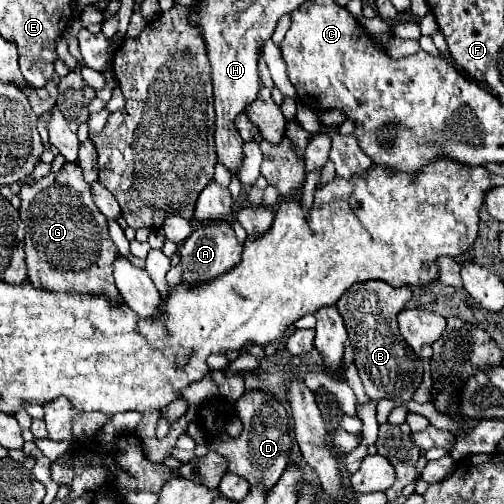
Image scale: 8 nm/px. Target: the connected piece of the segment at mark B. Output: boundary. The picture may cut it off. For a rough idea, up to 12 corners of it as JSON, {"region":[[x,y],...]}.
{"region":[[354,284],[336,304],[372,400],[410,400],[418,354],[396,316],[410,286]]}

